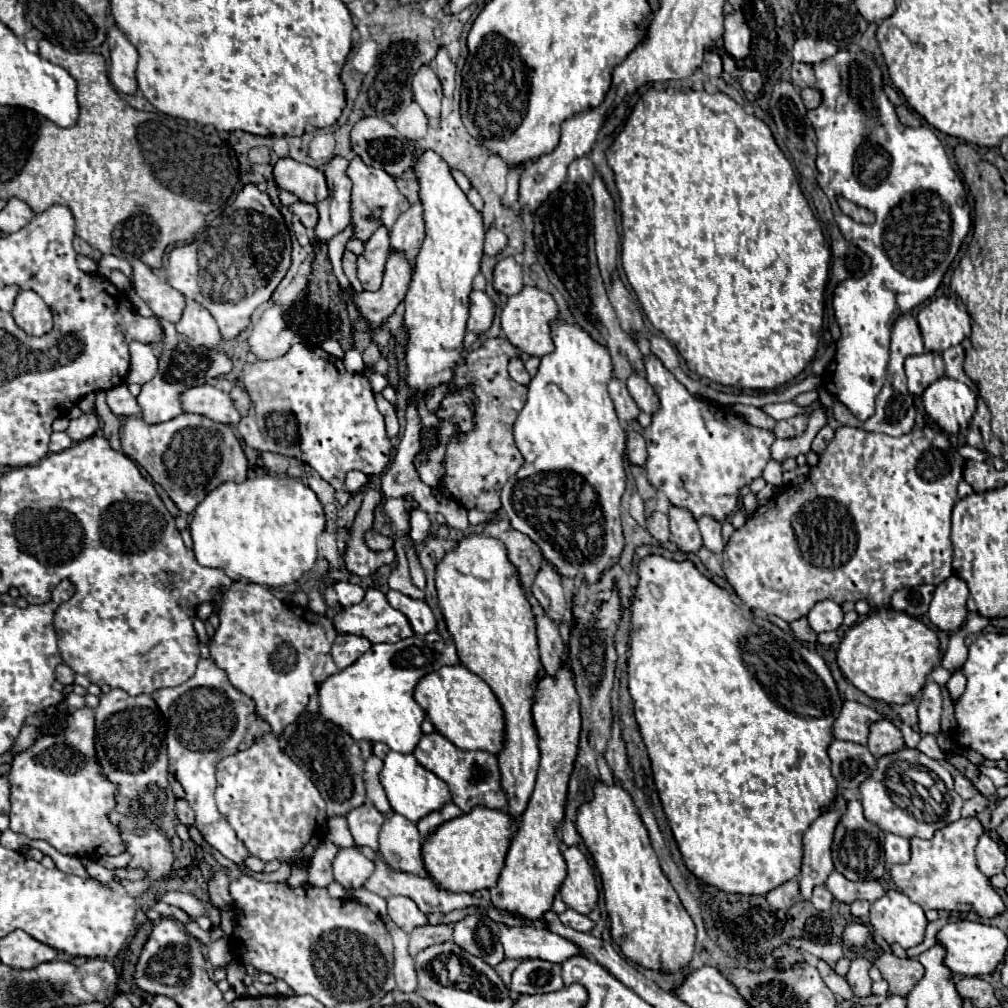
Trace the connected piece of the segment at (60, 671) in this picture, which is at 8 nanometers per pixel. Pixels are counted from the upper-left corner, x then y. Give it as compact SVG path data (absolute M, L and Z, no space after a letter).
M60 664L58 668L56 668L56 680L60 682L60 684L74 684L74 672L66 666L66 664Z

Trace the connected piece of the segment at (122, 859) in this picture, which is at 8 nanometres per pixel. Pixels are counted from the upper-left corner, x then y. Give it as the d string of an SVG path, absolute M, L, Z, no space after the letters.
M124 852L124 854L118 854L118 856L104 856L104 858L100 858L98 860L102 866L106 866L106 868L124 868L126 864L128 864L128 854Z

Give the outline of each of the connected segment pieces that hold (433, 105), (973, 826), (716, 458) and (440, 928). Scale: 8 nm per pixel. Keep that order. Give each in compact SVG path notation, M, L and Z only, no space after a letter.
M422 66L412 78L414 100L420 104L428 118L440 118L442 104L442 86L430 66Z
M960 818L940 830L930 840L912 838L910 850L912 858L908 864L892 866L892 882L904 892L912 902L920 904L924 910L946 910L946 912L974 912L980 918L996 918L1004 914L1006 904L1000 894L992 888L990 880L980 872L976 864L976 842L984 834L982 822L974 818Z
M644 356L646 380L660 398L660 410L644 430L648 444L646 472L656 490L662 490L674 506L686 508L698 520L708 514L726 520L738 502L738 490L762 476L768 464L770 446L776 440L772 430L756 428L730 410L692 396L684 384L654 356Z
M426 924L426 926L420 926L416 930L410 932L410 946L408 946L408 952L412 956L416 956L420 950L432 946L432 944L442 944L442 942L448 942L452 940L452 928L450 926L444 926L444 924L438 924L438 926L432 926L432 924Z

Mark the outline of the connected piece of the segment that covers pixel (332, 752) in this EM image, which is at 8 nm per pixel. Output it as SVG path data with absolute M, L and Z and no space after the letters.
M302 714L284 730L290 758L312 778L322 798L328 804L328 818L346 814L366 802L366 788L362 780L364 760L356 740L340 730L340 726L324 720L320 714Z

